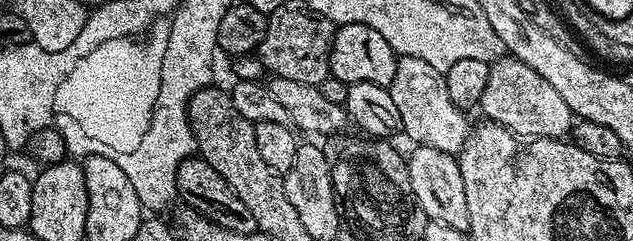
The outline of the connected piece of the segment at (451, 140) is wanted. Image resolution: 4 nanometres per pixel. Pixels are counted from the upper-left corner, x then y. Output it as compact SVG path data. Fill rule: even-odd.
M402 56L389 89L393 104L397 104L397 112L401 112L402 133L407 133L412 138L412 143L458 155L473 126L472 123L467 123L468 115L459 110L457 104L453 104L453 100L449 98L444 71L433 68L433 64L417 56Z

